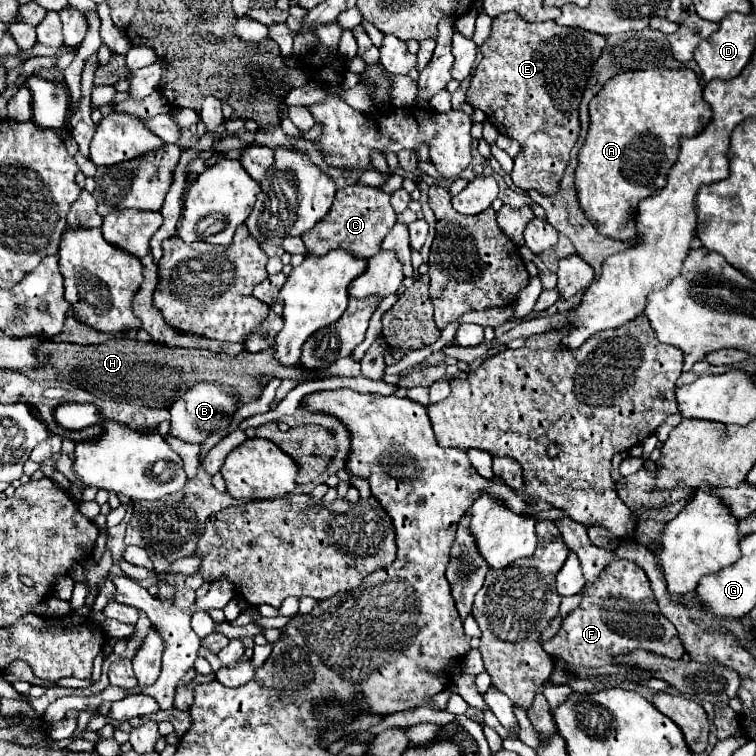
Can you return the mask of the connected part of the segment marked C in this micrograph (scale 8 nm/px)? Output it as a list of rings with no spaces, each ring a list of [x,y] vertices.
[[[347,185],[345,189],[335,193],[335,201],[329,209],[329,213],[309,231],[303,233],[303,243],[309,249],[309,255],[323,255],[331,249],[343,247],[357,257],[373,257],[381,251],[381,241],[395,225],[397,215],[393,213],[393,207],[389,205],[389,195],[379,191],[377,187],[365,187],[365,185]]]

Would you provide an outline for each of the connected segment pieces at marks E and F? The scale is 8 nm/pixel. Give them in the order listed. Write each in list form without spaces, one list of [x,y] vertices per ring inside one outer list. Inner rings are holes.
[[[503,13],[501,17],[493,19],[491,35],[479,47],[483,59],[475,69],[471,87],[467,89],[467,103],[475,109],[481,109],[487,115],[487,119],[497,127],[499,133],[513,137],[521,143],[523,151],[515,157],[515,167],[511,171],[511,181],[515,187],[525,191],[535,189],[539,193],[557,191],[557,181],[569,163],[569,153],[577,143],[581,131],[579,101],[585,83],[591,75],[591,67],[599,59],[603,47],[605,37],[585,33],[583,29],[559,27],[555,21],[529,23],[521,21],[517,13]]]
[[[613,557],[599,573],[597,581],[585,583],[581,593],[581,605],[563,619],[555,637],[543,645],[551,657],[561,657],[571,667],[599,667],[599,663],[611,663],[613,655],[629,653],[635,647],[669,659],[681,659],[685,653],[673,623],[657,613],[657,603],[653,601],[645,571],[633,561]],[[609,611],[613,611],[611,619]]]

